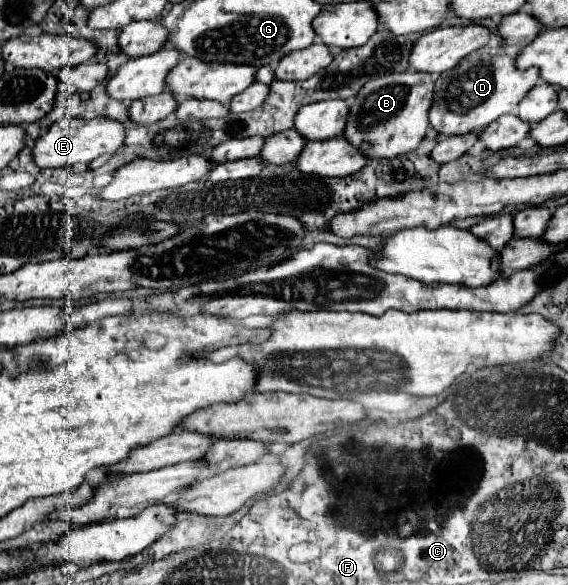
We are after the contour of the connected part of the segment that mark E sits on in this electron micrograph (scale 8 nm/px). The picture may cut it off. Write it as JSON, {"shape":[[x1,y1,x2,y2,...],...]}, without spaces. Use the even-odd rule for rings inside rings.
{"shape":[[93,117,93,119,63,119,53,123,35,143,33,159,39,167,75,167,89,165,93,159,109,153,113,155,117,149,125,145,125,127,117,119,109,117]]}

